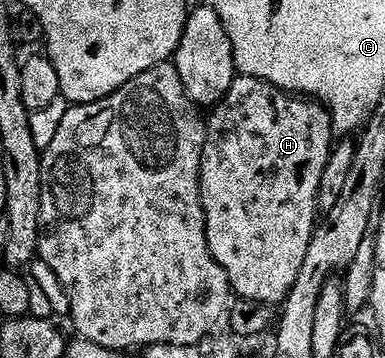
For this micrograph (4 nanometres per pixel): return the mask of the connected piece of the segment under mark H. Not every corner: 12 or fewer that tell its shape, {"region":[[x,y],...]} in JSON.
{"region":[[239,76],[206,119],[207,253],[247,302],[301,272],[333,139]]}

